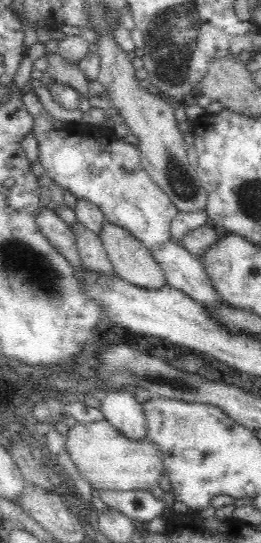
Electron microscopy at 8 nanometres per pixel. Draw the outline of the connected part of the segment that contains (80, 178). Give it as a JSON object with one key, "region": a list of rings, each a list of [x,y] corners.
{"region":[[[32,90],[22,95],[23,103],[28,112],[34,117],[34,137],[39,147],[39,162],[53,182],[67,190],[78,201],[89,201],[93,203],[102,213],[107,223],[121,227],[131,235],[135,236],[145,248],[152,251],[153,248],[161,247],[170,241],[170,225],[178,215],[178,210],[167,197],[165,192],[149,178],[141,164],[141,151],[132,144],[125,143],[124,139],[109,139],[109,137],[91,137],[91,135],[75,135],[69,127],[51,116],[41,103],[38,95]]]}

